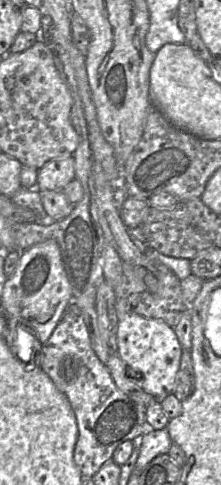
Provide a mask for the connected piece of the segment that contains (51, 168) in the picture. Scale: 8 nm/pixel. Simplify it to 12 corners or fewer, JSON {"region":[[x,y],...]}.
{"region":[[75,158],[38,170],[40,191],[62,191],[75,178]]}

